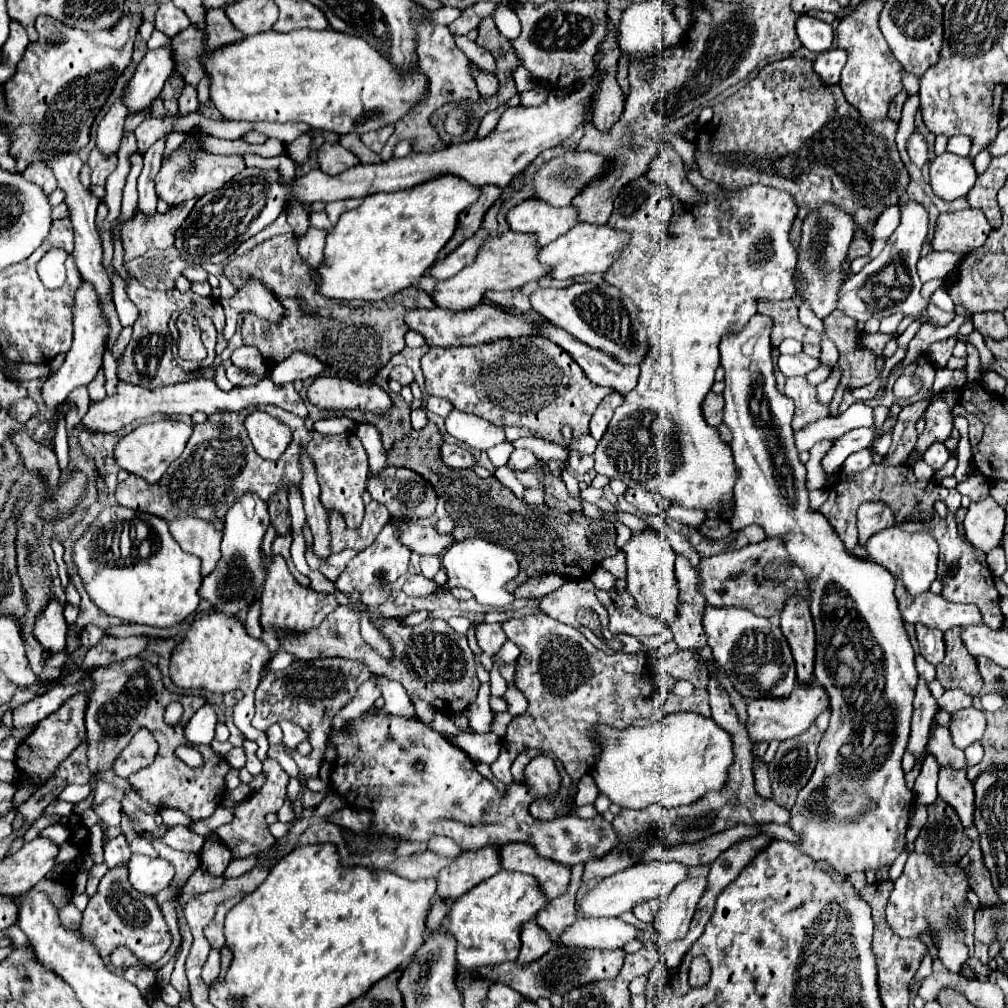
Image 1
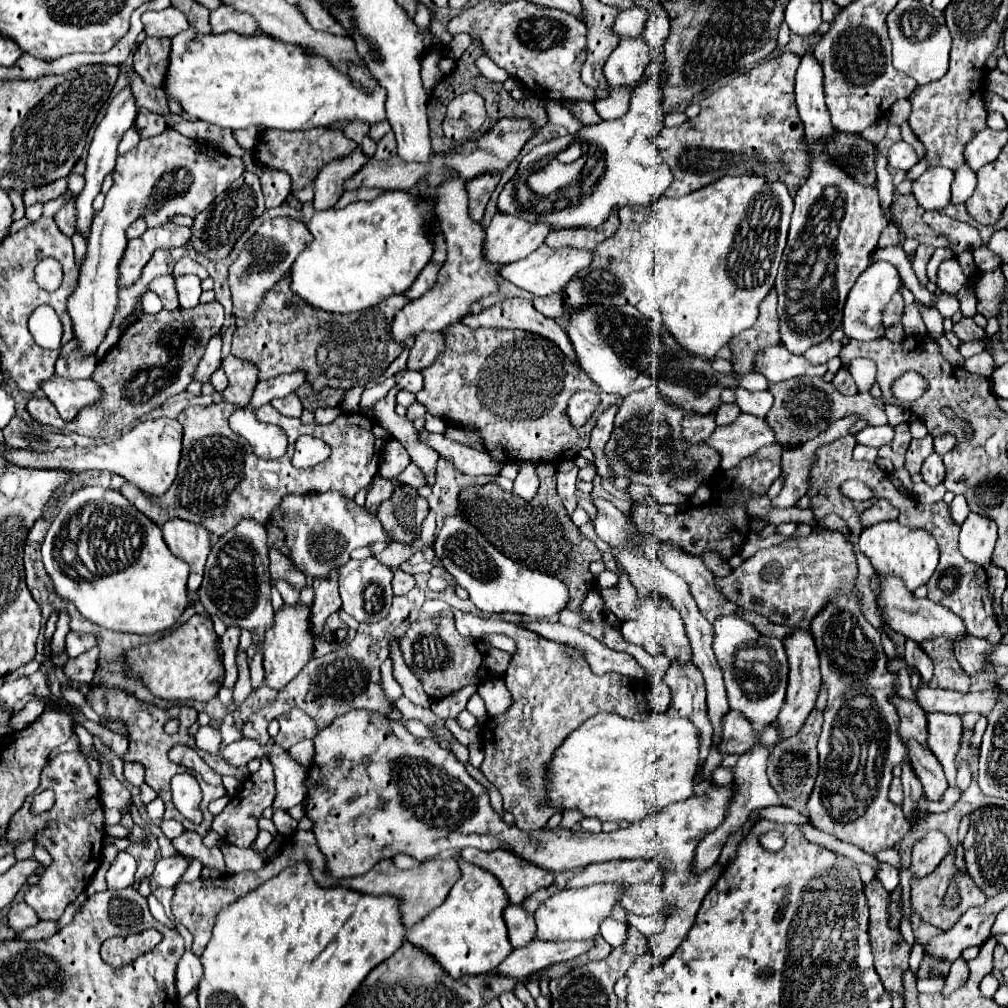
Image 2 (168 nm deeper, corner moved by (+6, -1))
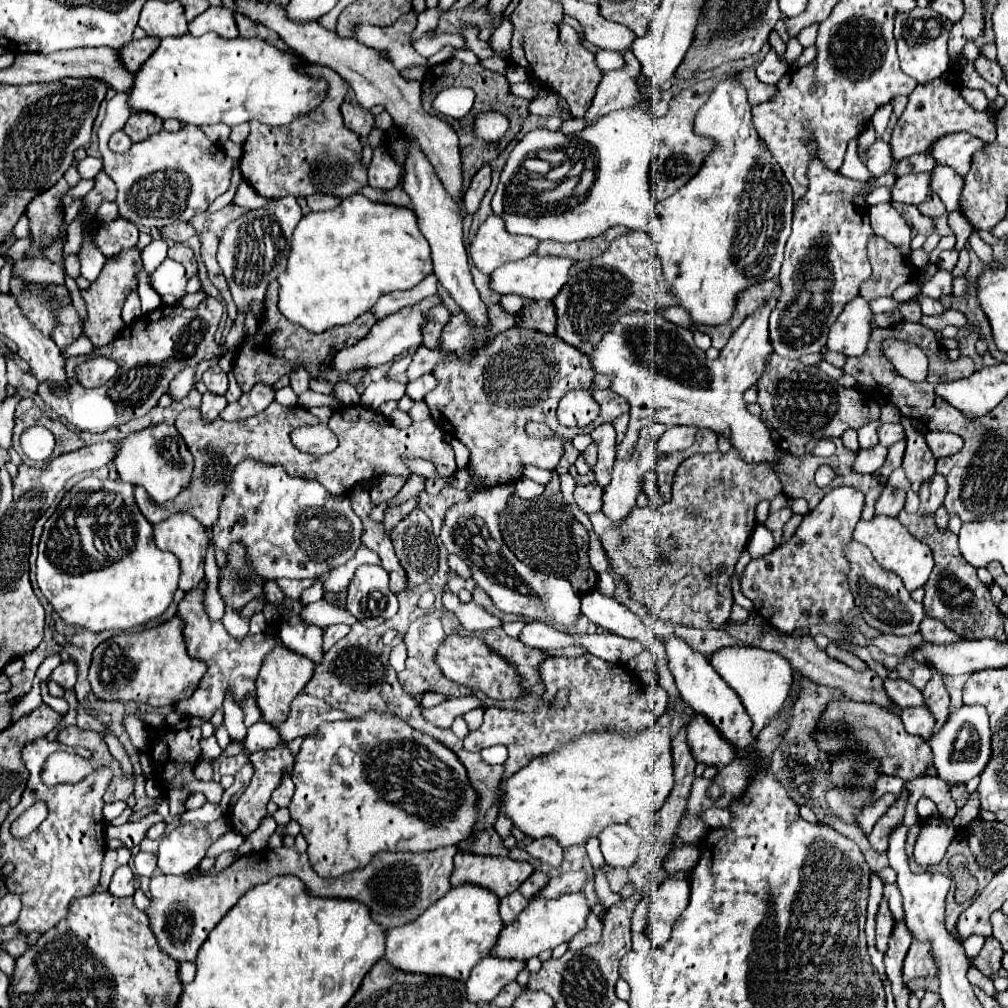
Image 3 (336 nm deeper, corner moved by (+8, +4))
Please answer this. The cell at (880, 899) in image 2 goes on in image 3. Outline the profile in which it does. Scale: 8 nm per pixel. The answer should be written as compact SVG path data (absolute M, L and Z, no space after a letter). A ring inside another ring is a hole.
M883 897L879 913L877 913L877 949L883 953L887 951L887 939L891 935L891 925L893 925L893 915L889 911L889 903Z

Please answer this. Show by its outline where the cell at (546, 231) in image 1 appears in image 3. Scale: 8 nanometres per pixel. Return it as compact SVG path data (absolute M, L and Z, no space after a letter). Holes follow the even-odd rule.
M491 215L479 227L475 239L471 241L469 257L473 259L473 265L481 273L491 275L499 265L509 261L519 261L531 255L535 247L537 247L537 239L523 235L519 237L507 235L503 221L497 219L497 215Z

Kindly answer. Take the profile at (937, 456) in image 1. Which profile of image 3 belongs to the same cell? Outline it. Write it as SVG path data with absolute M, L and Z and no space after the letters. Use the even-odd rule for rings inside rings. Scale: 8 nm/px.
M935 475L935 479L931 479L931 483L923 483L923 487L919 489L919 515L927 517L927 515L935 515L935 511L941 507L943 499L947 493L947 485L943 481L943 475Z

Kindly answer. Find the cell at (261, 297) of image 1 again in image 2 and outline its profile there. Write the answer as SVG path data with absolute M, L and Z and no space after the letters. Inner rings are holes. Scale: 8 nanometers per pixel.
M215 334L213 340L207 344L207 352L205 352L203 360L199 362L199 370L197 370L197 378L195 378L195 380L199 380L199 382L209 382L211 374L213 374L217 368L221 368L221 352L217 352L217 350L221 348L221 344L223 344L221 334Z

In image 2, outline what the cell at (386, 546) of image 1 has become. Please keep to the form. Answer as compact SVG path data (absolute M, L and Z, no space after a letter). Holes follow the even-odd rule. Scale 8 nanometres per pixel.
M369 556L365 560L349 560L345 566L339 568L339 594L343 600L341 610L351 614L359 622L383 620L393 600L391 580L393 580L391 568L381 564L375 556Z

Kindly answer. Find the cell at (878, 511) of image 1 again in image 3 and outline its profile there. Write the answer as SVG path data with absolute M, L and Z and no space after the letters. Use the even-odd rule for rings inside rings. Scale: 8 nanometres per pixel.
M885 485L881 491L881 497L877 499L877 513L897 517L905 505L905 489L897 489L891 485Z

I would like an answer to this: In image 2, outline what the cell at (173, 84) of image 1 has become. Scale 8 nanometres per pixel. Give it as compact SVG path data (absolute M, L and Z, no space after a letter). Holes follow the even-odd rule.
M141 108L137 114L137 120L135 120L135 126L137 126L141 138L151 138L151 136L159 136L167 128L167 122L161 114Z

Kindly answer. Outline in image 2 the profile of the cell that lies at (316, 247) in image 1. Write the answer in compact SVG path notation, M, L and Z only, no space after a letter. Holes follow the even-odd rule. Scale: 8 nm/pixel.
M273 218L269 222L263 222L261 228L255 232L255 236L245 244L245 250L239 254L239 258L229 268L229 288L233 294L233 314L235 316L253 316L257 310L263 294L273 288L273 284L281 278L281 274L287 274L293 266L295 258L301 254L301 250L313 240L309 234L309 228L305 222L297 222L291 218Z

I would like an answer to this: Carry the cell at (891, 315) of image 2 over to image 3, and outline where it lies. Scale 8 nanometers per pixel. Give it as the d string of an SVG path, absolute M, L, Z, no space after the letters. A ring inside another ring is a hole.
M873 235L869 239L867 255L869 255L873 273L861 285L859 295L865 297L868 302L877 297L891 297L891 293L899 285L908 283L915 275L913 265L903 261L903 255L879 235Z

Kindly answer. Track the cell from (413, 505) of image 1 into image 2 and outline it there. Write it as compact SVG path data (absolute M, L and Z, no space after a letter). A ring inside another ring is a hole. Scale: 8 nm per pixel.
M395 484L393 496L383 500L377 508L377 518L397 542L411 542L419 534L421 522L427 514L427 498L423 498L417 488L407 484Z

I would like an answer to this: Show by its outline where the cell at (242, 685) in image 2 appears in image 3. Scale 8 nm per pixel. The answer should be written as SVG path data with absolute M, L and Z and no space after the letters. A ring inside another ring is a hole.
M225 607L225 615L223 615L223 625L229 631L229 635L243 639L249 633L249 617L241 615L241 609L231 609Z

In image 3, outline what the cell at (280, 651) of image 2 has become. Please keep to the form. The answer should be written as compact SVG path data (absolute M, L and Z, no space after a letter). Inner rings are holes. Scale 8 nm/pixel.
M279 645L279 651L275 651L275 655L269 655L263 661L263 667L257 677L255 701L257 701L257 707L259 707L265 723L271 723L277 727L289 717L289 705L309 683L313 669L315 667L311 667L311 663L307 663L307 659L303 659L301 655L291 655L291 651L287 651L287 647L283 647L283 645Z

